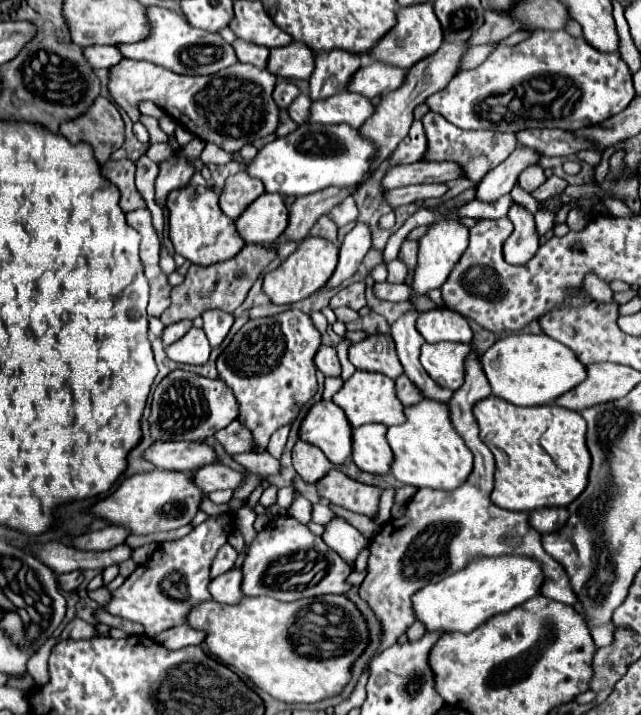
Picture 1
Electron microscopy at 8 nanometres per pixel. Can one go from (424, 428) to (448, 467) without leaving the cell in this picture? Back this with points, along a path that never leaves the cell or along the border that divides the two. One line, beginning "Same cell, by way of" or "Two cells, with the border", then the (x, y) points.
Same cell, by way of (445, 459)

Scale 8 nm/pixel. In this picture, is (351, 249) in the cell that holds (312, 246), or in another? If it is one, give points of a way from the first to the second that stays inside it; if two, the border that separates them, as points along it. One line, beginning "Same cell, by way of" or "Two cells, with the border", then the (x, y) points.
Two cells, with the border (325, 288), (326, 284), (329, 282), (329, 279), (333, 276), (333, 273), (335, 272), (335, 269), (338, 265), (338, 256), (340, 251), (339, 245)

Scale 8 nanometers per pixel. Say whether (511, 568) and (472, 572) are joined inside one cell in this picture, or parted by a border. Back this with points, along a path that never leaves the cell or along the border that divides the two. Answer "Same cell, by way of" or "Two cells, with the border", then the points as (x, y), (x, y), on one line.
Same cell, by way of (491, 572)

